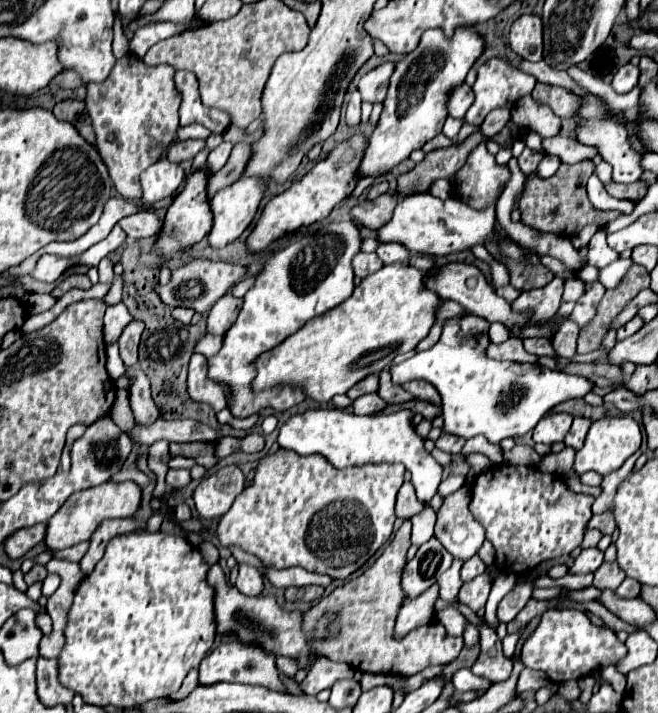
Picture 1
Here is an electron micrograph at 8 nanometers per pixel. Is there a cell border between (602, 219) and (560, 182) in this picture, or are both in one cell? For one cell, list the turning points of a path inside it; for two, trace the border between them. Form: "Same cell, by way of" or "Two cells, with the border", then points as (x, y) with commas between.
Same cell, by way of (577, 214)

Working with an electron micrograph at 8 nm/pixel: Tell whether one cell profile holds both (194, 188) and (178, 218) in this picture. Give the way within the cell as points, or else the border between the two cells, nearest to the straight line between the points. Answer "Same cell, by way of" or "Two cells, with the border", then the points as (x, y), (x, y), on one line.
Same cell, by way of (179, 203)

